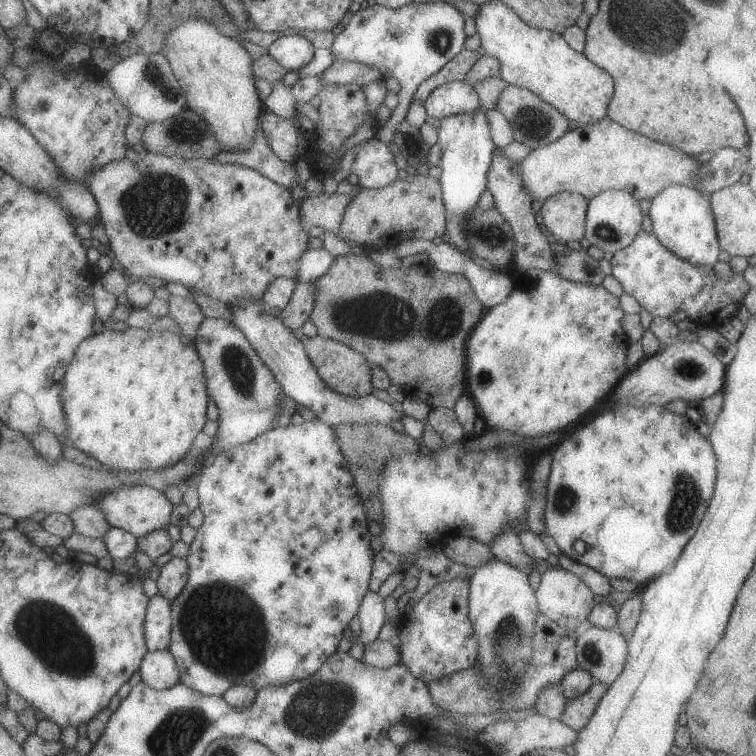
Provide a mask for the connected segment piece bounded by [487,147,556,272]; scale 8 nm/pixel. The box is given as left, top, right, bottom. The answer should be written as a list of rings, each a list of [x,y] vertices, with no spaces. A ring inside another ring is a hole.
[[[498,147],[495,148],[494,158],[491,158],[490,170],[487,170],[487,190],[491,193],[493,206],[502,214],[502,217],[510,223],[514,233],[514,261],[516,270],[539,269],[556,271],[556,262],[553,262],[553,251],[549,248],[549,242],[545,239],[543,229],[535,222],[531,210],[531,196],[523,190],[521,176],[517,172],[517,164],[509,160]]]

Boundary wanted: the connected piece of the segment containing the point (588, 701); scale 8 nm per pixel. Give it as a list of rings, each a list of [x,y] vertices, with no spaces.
[[[593,682],[583,694],[564,700],[564,712],[561,714],[560,721],[577,733],[591,718],[599,699],[605,694],[606,687],[603,682],[596,684]]]

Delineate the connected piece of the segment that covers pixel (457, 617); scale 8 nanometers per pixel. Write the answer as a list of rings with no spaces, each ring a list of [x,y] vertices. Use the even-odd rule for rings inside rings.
[[[457,578],[443,582],[435,586],[413,610],[400,615],[403,664],[428,685],[478,664],[481,646],[471,620],[470,594],[470,580]]]

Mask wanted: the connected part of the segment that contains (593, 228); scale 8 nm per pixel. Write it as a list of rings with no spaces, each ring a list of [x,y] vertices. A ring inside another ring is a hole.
[[[621,189],[605,190],[587,201],[584,237],[591,246],[599,248],[601,252],[613,254],[635,240],[641,230],[642,217],[639,201],[631,194]]]

